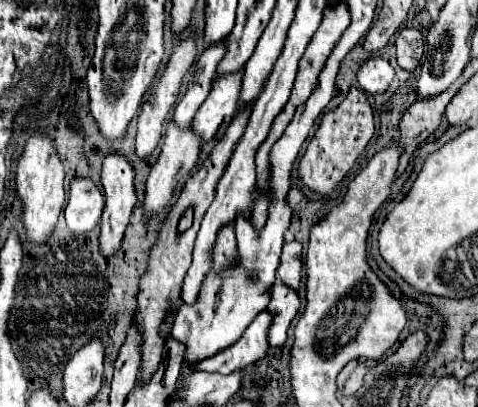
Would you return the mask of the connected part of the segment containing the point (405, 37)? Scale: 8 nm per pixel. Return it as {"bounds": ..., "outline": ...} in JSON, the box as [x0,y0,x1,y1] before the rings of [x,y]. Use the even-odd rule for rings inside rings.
{"bounds":[396,29,422,71],"outline":[[[402,29],[396,37],[396,59],[406,71],[414,71],[422,57],[422,33],[418,29]]]}

